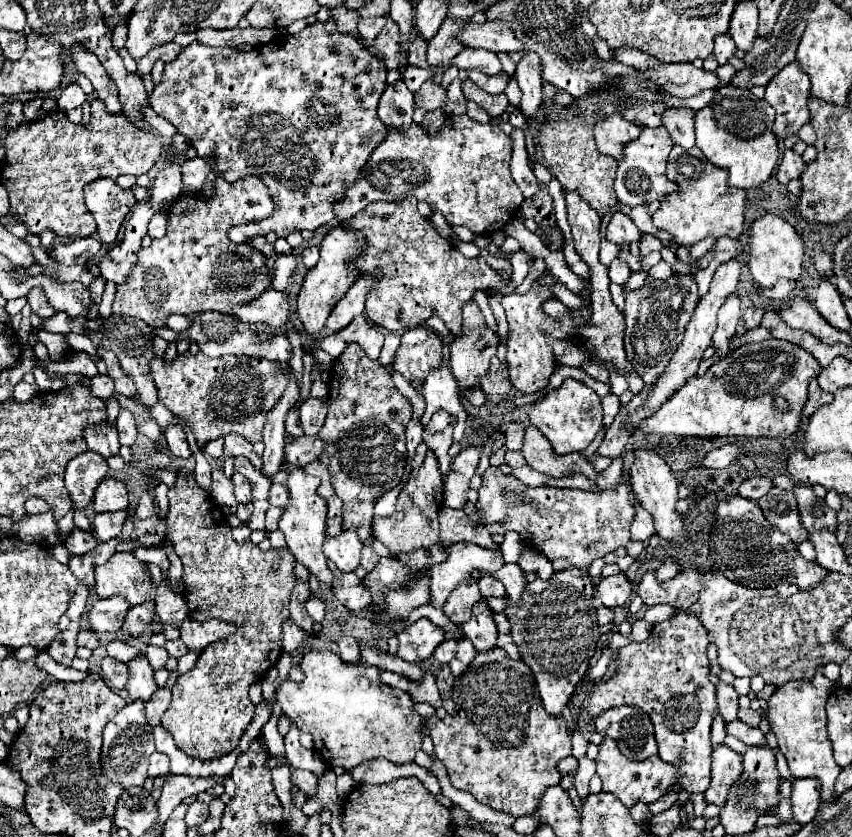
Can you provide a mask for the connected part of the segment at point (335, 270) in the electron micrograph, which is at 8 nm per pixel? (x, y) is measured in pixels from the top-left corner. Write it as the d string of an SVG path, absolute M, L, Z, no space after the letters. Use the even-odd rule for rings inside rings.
M335 227L321 243L321 259L319 263L305 275L301 293L297 297L297 315L299 321L303 323L303 329L309 337L315 337L321 333L331 309L335 307L335 303L343 297L343 293L347 293L347 289L353 285L355 277L357 277L357 269L353 265L353 259L357 257L357 253L363 251L363 235L355 233L355 231L345 231L341 227Z

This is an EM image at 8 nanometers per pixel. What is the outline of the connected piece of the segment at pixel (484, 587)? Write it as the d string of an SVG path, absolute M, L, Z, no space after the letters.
M481 577L479 579L479 589L483 597L505 597L505 585L501 581L497 581L495 577Z

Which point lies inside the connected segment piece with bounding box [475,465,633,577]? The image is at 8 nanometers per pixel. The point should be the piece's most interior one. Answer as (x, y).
(572, 528)

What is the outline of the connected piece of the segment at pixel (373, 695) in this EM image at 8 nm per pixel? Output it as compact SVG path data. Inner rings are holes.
M333 651L303 653L299 669L305 673L305 679L301 683L283 679L277 689L277 703L281 711L291 719L291 723L295 723L301 731L313 735L315 751L329 765L341 765L345 767L345 771L351 771L359 763L375 757L383 757L395 765L413 763L415 753L421 749L421 735L419 735L421 717L413 709L413 701L409 693L383 685L379 681L379 669L363 663L347 665Z

